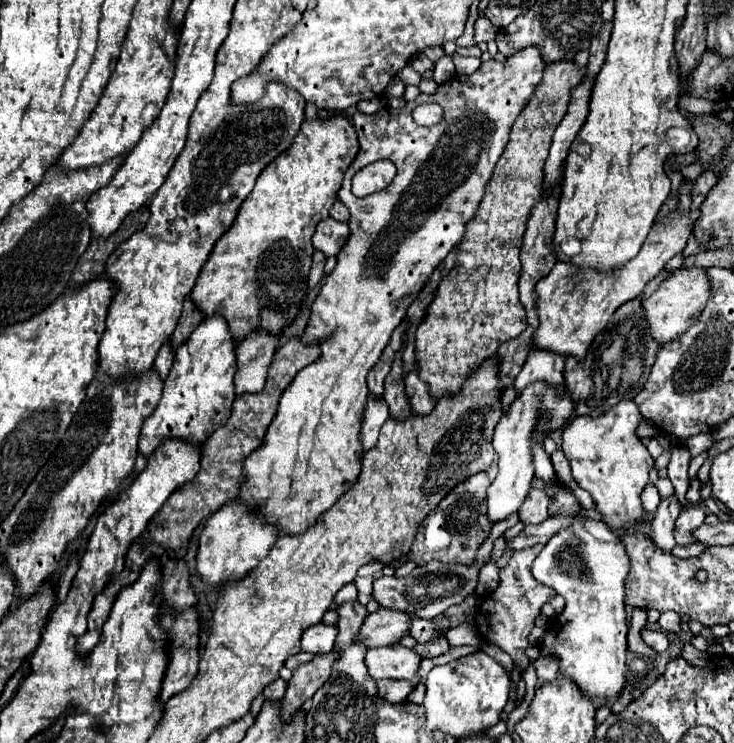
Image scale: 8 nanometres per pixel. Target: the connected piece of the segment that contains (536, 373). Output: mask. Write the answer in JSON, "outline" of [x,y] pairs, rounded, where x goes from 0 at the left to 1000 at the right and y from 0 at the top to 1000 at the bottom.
{"outline":[[[722,470],[719,486],[711,494],[711,499],[703,507],[703,529],[711,529],[711,524],[725,513],[744,513],[747,518],[766,526],[768,515],[768,483],[766,478],[755,478],[752,472],[728,472]]]}

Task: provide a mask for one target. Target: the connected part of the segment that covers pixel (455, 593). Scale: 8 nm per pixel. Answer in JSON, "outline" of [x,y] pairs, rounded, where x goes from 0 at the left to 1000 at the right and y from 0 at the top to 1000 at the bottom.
{"outline":[[[589,755],[583,760],[567,763],[556,777],[512,779],[507,803],[526,820],[553,822],[553,825],[561,825],[564,830],[575,830],[575,833],[591,833],[591,830],[602,828],[610,817],[629,812],[638,801],[646,798],[654,766],[657,766],[657,760],[651,755],[646,755],[643,760]]]}

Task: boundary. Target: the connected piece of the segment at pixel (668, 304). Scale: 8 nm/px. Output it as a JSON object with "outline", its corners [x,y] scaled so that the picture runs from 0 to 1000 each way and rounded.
{"outline":[[[943,359],[943,362],[921,362],[910,376],[899,381],[899,386],[877,402],[877,419],[880,429],[886,435],[886,448],[899,464],[907,464],[910,459],[921,456],[929,445],[940,443],[956,416],[962,413],[962,405],[967,400],[967,376],[962,370],[959,359]]]}

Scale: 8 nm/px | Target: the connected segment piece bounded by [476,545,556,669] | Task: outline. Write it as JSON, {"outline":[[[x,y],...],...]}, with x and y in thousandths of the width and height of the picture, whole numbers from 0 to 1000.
{"outline":[[[738,734],[703,742],[695,750],[692,760],[681,766],[678,793],[654,809],[654,817],[649,825],[649,841],[654,855],[665,865],[676,865],[684,876],[689,876],[708,900],[717,900],[722,892],[714,873],[719,871],[719,855],[730,838],[730,830],[736,828],[738,814],[757,801],[752,793],[741,793],[736,785],[730,785],[730,779],[722,771],[725,758],[736,742],[738,742]]]}

